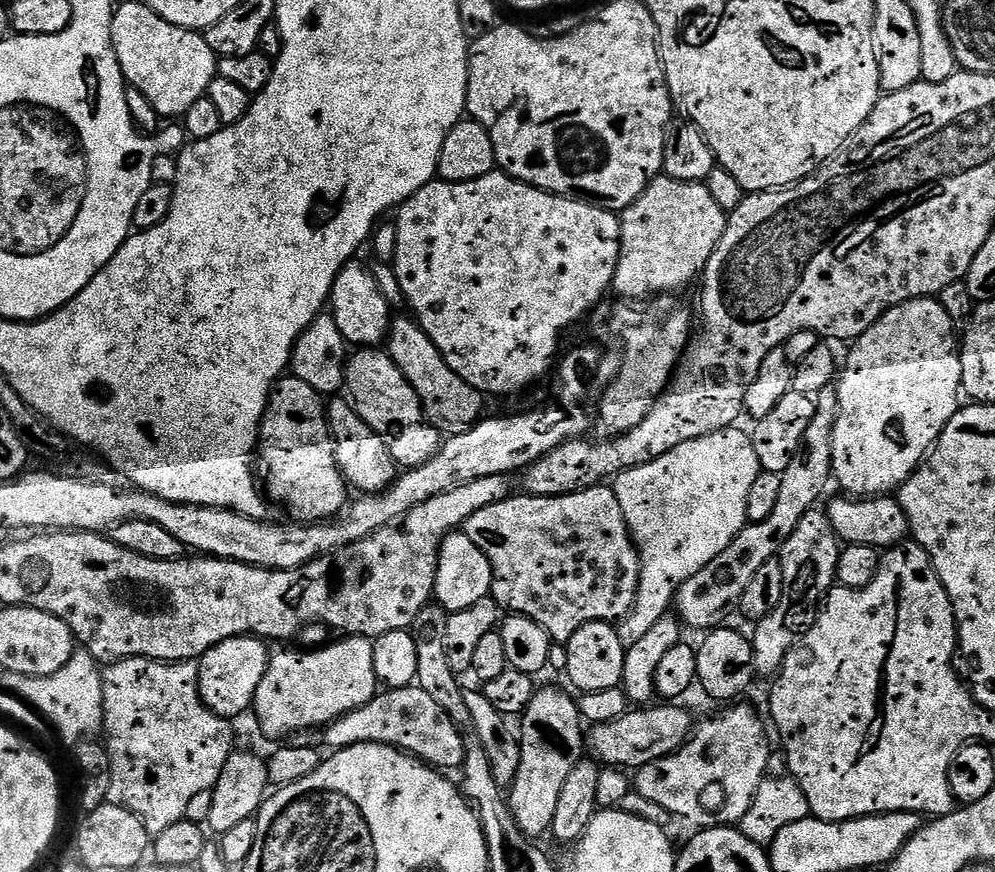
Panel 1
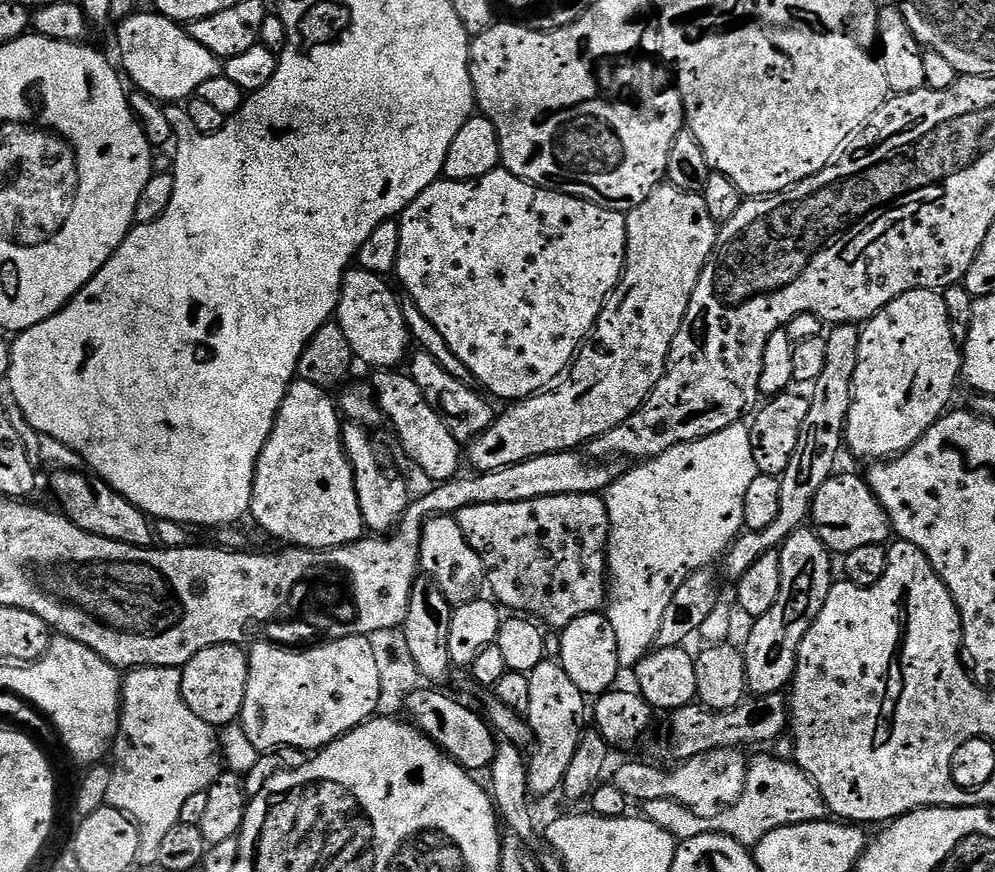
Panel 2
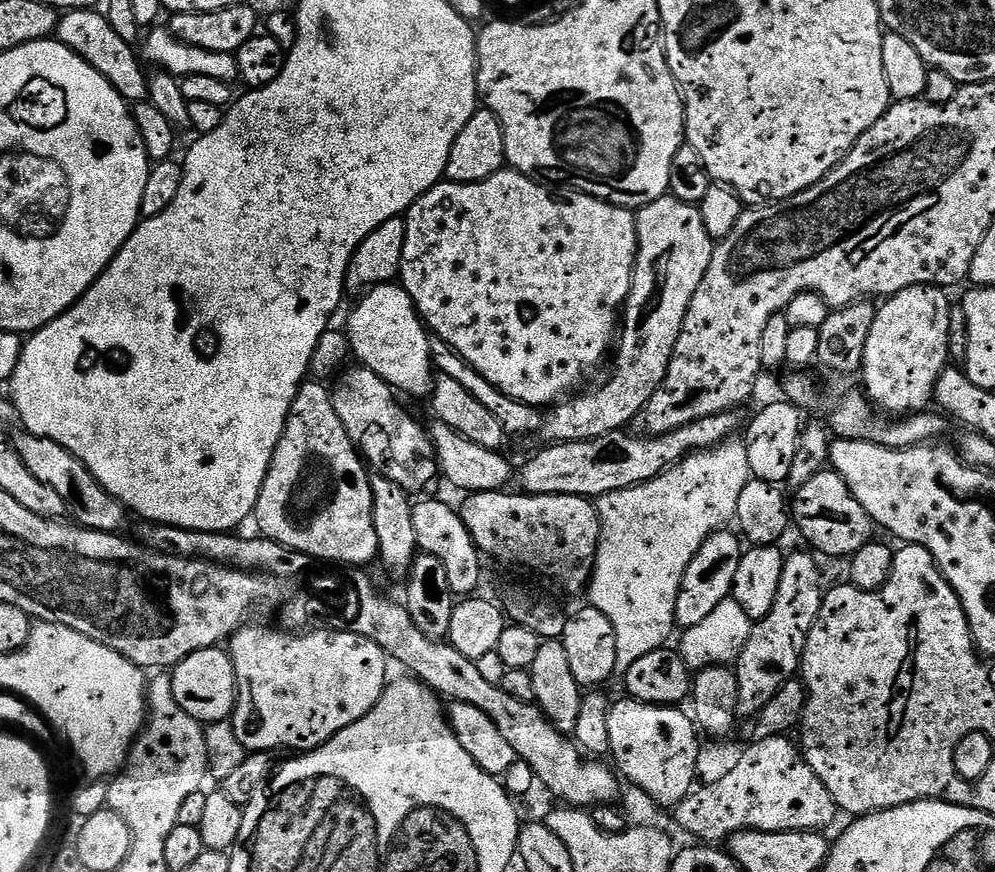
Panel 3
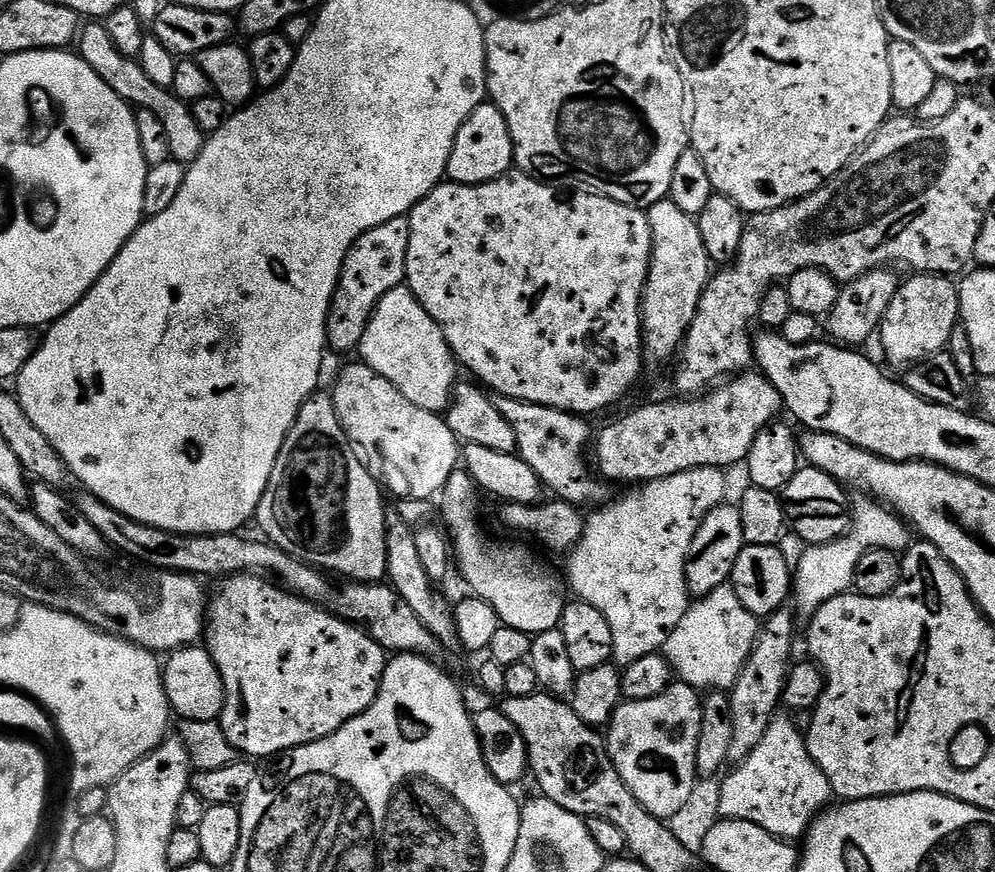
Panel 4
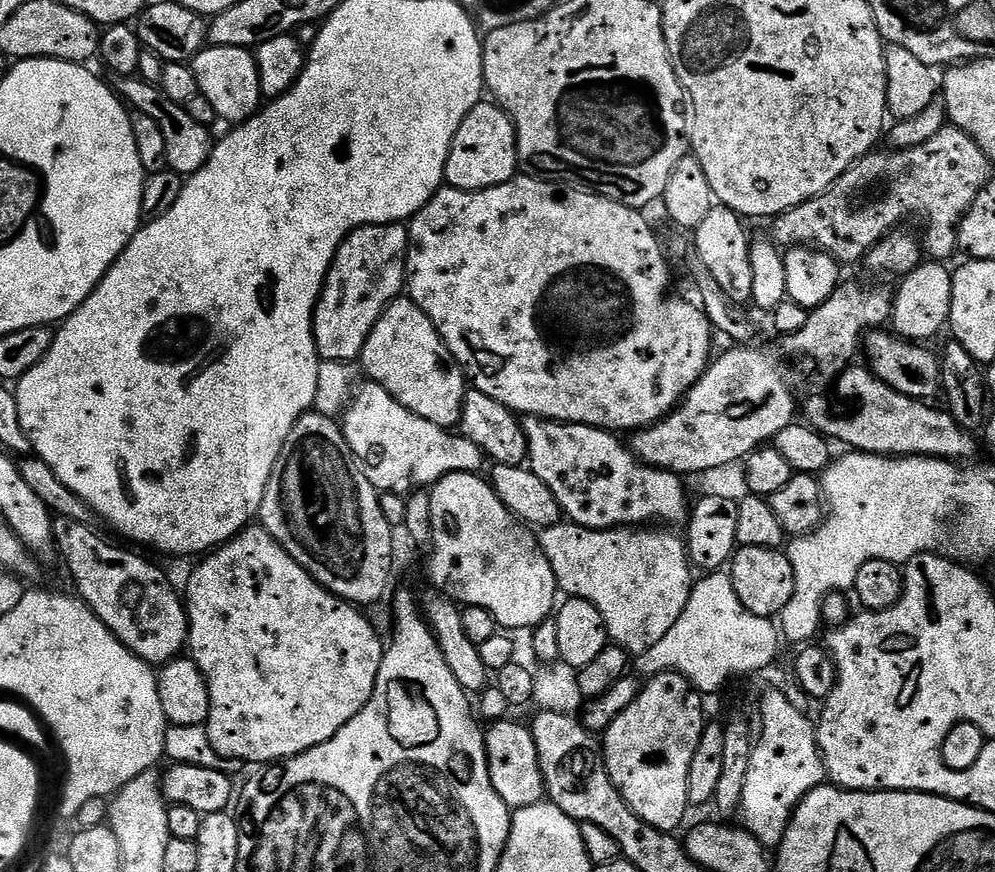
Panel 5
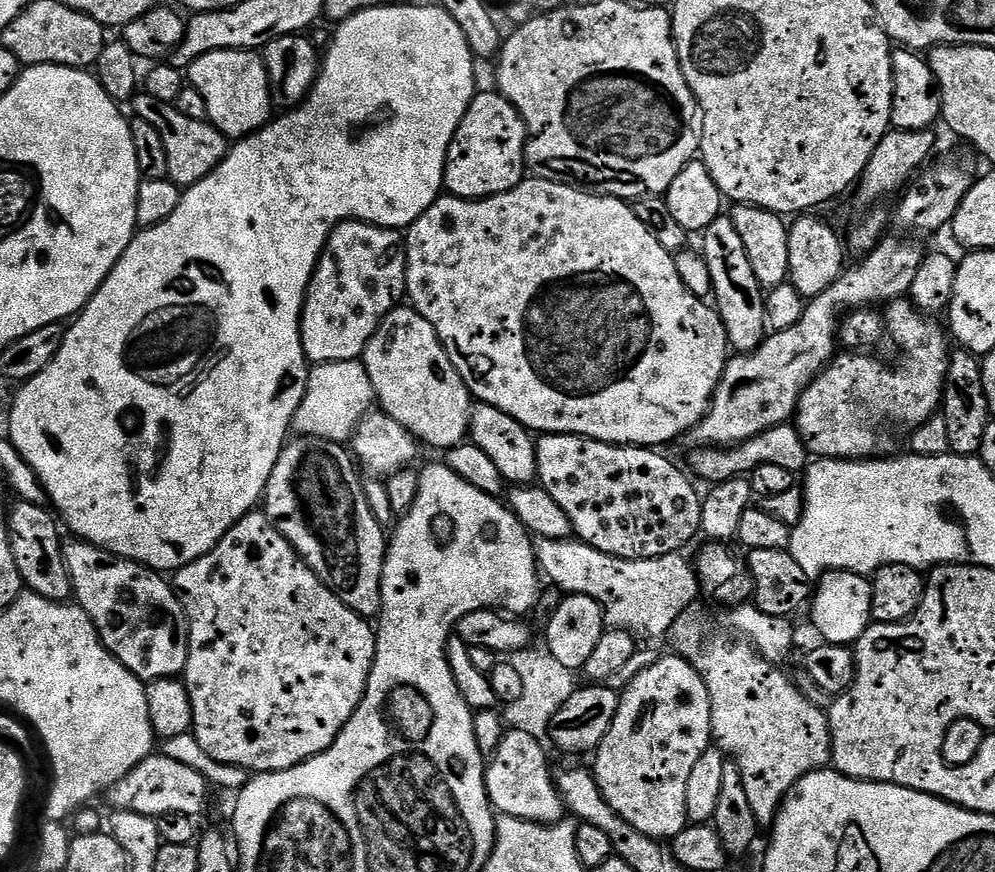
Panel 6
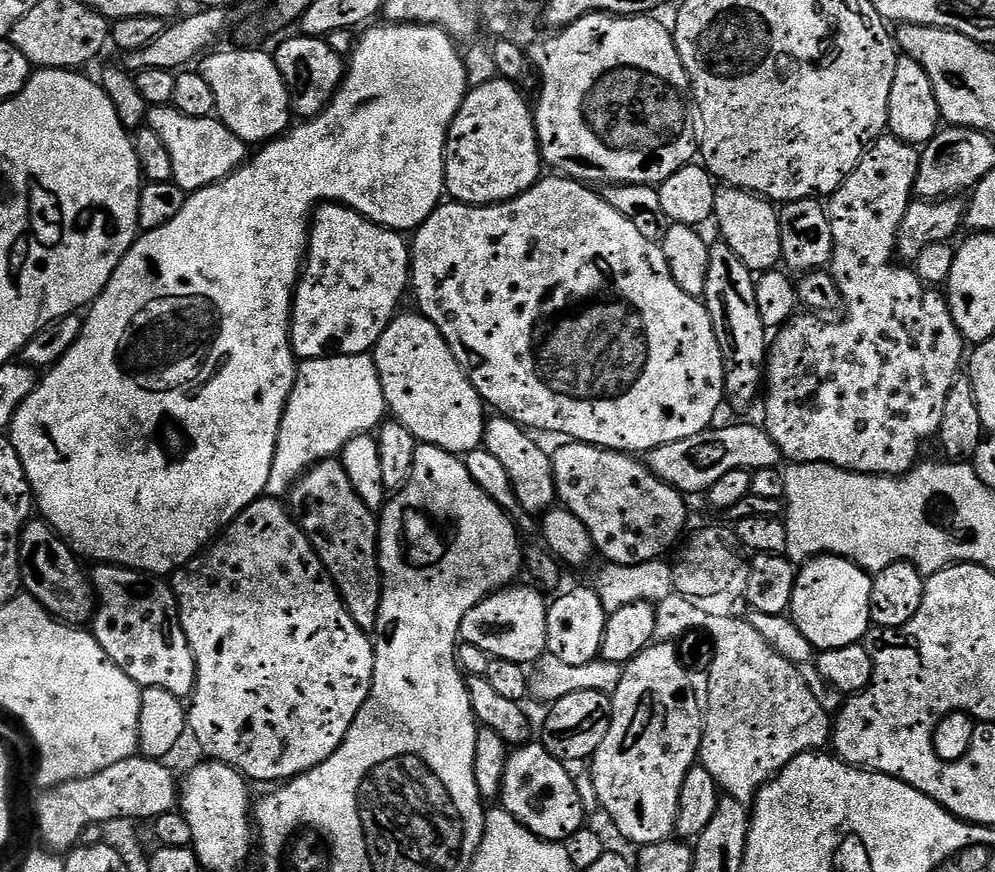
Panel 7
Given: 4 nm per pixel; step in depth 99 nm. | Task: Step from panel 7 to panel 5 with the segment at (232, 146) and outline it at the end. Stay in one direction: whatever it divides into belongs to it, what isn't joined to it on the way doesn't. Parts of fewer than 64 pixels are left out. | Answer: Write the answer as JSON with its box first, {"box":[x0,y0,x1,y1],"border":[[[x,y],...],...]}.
{"box":[119,78,214,178],"border":[[[124,78],[119,83],[119,95],[135,111],[146,114],[150,118],[154,118],[154,122],[158,122],[158,127],[162,129],[162,135],[166,141],[168,168],[185,178],[193,176],[198,170],[202,170],[205,162],[212,157],[214,136],[208,133],[211,131],[205,125],[194,122],[194,118],[190,118],[185,105],[175,104],[167,100],[155,83],[148,83],[141,78]]]}

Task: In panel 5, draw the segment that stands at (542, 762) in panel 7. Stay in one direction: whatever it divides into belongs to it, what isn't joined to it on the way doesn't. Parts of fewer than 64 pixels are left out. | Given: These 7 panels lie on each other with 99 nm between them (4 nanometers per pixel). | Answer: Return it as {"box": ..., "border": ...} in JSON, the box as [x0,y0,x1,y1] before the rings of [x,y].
{"box":[484,718,545,809],"border":[[[505,718],[487,725],[484,732],[484,745],[488,755],[490,782],[508,804],[509,809],[525,808],[539,804],[545,799],[544,779],[538,762],[538,746],[534,746],[531,727],[527,723],[519,724],[513,718]]]}

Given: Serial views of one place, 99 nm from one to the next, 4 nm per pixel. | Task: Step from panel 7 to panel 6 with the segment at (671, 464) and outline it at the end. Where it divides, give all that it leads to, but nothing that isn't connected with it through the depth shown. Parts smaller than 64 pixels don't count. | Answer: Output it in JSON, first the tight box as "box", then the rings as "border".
{"box":[687,423,810,485],"border":[[[791,423],[779,424],[770,430],[766,430],[761,436],[755,436],[744,440],[740,444],[734,444],[727,448],[715,446],[696,446],[688,456],[687,467],[692,467],[691,475],[697,481],[709,480],[709,485],[721,484],[724,480],[734,480],[750,474],[758,466],[782,466],[793,474],[800,474],[807,469],[810,463],[810,453],[804,447],[804,440]]]}

